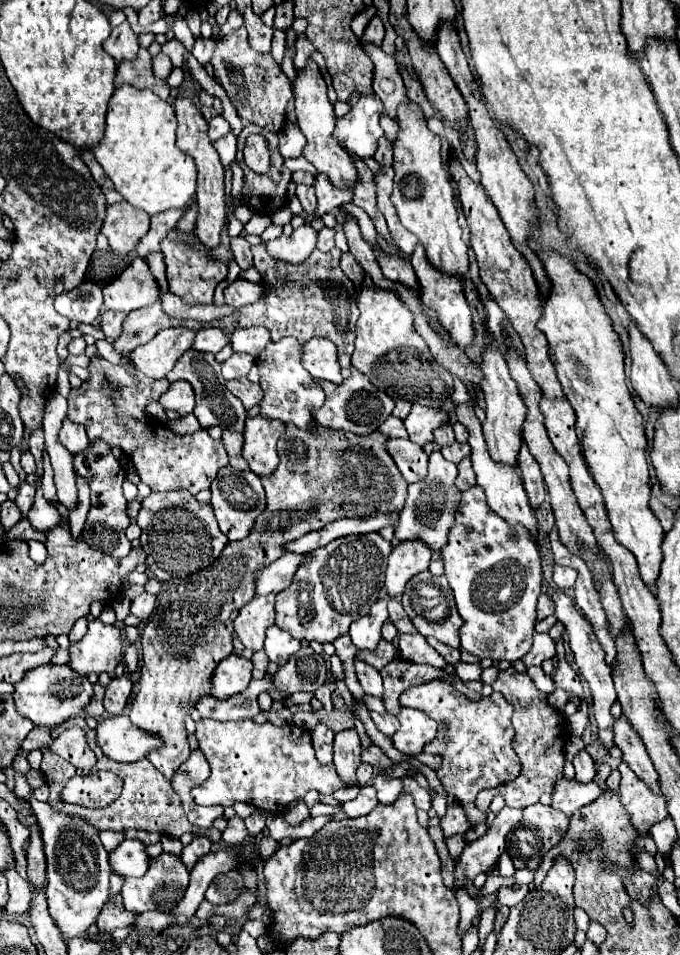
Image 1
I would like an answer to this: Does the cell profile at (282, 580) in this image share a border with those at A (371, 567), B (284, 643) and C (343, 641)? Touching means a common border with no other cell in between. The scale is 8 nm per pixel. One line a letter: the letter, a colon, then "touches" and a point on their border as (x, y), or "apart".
A: touches (293, 575)
B: apart
C: apart

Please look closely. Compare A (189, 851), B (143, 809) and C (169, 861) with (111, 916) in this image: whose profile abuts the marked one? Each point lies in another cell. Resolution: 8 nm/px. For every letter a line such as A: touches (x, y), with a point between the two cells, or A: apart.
A: apart
B: apart
C: touches (124, 905)

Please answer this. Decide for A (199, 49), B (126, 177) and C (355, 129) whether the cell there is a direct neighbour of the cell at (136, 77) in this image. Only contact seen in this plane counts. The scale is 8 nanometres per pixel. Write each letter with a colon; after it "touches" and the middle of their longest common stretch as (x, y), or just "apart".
A: apart
B: touches (143, 88)
C: apart

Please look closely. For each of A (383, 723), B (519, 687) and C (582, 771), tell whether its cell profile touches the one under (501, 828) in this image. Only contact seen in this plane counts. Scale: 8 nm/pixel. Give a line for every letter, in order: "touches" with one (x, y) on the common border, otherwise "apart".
A: apart
B: touches (513, 807)
C: apart

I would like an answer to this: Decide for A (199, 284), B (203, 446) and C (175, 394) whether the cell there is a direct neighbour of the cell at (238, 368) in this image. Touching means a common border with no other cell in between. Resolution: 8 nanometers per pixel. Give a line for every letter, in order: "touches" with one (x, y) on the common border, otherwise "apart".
A: apart
B: apart
C: apart

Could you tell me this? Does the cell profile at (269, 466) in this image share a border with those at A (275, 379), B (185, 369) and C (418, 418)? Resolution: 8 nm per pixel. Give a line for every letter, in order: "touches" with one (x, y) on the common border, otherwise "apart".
A: touches (272, 420)
B: touches (244, 424)
C: apart

